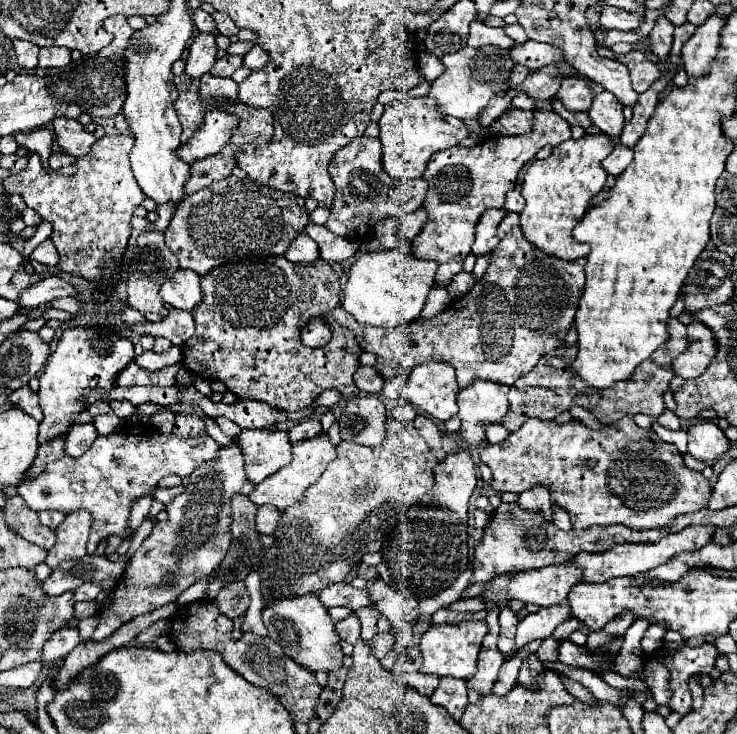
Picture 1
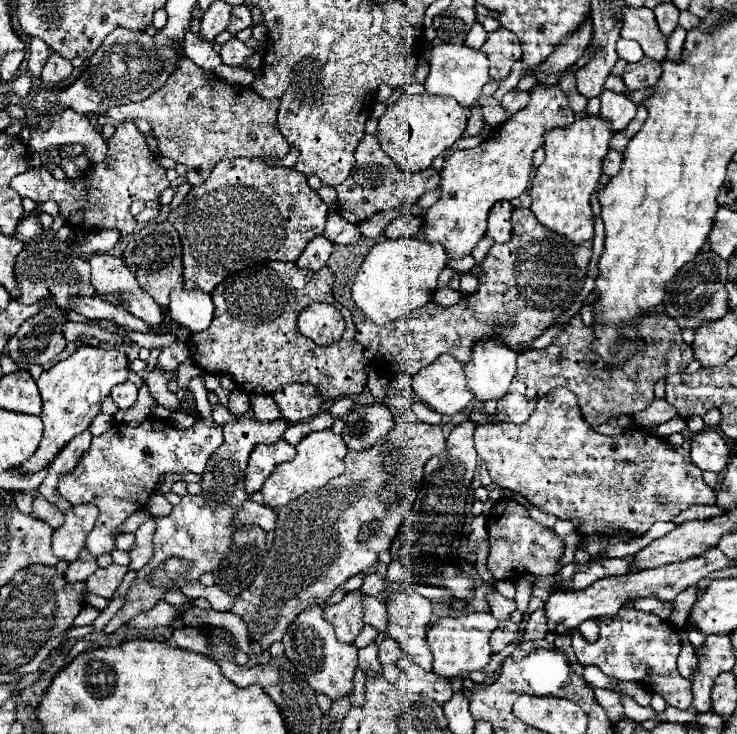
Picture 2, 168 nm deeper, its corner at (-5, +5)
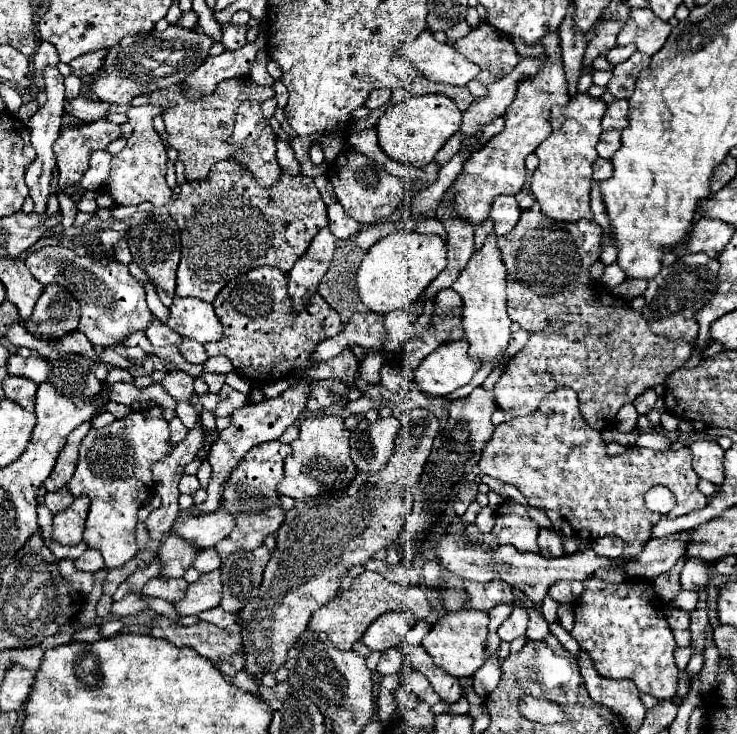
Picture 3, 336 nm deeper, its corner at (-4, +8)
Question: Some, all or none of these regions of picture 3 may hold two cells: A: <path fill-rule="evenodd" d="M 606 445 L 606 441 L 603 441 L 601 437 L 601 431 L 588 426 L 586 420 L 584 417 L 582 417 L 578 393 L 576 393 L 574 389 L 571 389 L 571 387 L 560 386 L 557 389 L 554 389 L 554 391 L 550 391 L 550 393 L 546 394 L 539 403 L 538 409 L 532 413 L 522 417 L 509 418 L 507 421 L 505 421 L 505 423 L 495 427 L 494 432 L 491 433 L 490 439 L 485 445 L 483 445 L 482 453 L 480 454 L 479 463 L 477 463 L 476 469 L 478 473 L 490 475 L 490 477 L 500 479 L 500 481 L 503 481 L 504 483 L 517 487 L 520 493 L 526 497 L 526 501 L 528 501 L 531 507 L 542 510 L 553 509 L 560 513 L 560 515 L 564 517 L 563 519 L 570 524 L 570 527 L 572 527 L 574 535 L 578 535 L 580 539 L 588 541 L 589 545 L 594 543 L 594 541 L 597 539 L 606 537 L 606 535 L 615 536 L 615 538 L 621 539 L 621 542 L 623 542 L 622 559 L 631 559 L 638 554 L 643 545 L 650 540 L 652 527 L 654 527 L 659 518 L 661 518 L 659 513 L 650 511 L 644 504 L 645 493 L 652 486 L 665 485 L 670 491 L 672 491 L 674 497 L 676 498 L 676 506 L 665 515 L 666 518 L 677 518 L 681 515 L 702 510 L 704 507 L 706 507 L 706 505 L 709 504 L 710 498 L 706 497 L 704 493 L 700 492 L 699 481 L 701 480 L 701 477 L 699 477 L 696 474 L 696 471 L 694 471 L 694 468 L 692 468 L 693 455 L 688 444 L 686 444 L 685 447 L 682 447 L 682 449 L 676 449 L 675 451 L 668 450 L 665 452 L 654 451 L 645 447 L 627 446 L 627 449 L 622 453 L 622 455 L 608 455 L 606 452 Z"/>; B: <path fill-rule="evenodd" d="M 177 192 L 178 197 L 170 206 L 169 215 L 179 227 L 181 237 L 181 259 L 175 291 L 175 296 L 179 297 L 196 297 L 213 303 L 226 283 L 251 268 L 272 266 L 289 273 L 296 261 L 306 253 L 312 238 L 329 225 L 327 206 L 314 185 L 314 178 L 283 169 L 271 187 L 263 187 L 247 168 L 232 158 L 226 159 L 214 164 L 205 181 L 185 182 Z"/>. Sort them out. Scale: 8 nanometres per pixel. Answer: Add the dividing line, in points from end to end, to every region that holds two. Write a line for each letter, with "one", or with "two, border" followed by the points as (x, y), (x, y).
A: one
B: one

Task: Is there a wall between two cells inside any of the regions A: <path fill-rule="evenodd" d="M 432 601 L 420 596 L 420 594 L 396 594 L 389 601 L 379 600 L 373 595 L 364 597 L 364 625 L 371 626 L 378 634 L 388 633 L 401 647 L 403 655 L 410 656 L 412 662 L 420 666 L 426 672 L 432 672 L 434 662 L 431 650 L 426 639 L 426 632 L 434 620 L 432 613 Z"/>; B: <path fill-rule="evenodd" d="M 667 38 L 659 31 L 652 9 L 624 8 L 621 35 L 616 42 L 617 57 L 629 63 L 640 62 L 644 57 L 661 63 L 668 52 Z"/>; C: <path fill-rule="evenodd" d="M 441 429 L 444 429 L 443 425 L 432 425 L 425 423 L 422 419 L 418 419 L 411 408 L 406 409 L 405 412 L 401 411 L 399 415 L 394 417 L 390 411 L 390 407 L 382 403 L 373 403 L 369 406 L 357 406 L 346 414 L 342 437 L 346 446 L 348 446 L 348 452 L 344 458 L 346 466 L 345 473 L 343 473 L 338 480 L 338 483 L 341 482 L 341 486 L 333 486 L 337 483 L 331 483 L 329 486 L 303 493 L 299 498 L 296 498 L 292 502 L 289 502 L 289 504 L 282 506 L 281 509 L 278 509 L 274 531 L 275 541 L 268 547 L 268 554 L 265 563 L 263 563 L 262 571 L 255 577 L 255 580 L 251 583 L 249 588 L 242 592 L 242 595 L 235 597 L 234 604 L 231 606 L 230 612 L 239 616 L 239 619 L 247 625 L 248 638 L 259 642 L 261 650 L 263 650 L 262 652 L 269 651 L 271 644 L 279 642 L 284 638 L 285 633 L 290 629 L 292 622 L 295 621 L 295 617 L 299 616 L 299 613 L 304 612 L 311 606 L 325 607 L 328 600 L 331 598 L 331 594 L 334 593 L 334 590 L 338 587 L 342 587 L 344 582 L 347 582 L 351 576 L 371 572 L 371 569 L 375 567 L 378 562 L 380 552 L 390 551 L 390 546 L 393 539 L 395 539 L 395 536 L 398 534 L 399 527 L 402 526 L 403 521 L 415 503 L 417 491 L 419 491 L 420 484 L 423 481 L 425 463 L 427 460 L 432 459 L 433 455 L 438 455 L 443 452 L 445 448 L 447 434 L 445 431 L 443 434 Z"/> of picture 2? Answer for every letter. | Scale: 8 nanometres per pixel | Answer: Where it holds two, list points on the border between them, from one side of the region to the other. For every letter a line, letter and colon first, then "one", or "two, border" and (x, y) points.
A: two, border (388, 601), (387, 617), (388, 632)
B: two, border (620, 37), (635, 41), (644, 56)
C: two, border (394, 417), (394, 426), (371, 447), (360, 451), (348, 450)

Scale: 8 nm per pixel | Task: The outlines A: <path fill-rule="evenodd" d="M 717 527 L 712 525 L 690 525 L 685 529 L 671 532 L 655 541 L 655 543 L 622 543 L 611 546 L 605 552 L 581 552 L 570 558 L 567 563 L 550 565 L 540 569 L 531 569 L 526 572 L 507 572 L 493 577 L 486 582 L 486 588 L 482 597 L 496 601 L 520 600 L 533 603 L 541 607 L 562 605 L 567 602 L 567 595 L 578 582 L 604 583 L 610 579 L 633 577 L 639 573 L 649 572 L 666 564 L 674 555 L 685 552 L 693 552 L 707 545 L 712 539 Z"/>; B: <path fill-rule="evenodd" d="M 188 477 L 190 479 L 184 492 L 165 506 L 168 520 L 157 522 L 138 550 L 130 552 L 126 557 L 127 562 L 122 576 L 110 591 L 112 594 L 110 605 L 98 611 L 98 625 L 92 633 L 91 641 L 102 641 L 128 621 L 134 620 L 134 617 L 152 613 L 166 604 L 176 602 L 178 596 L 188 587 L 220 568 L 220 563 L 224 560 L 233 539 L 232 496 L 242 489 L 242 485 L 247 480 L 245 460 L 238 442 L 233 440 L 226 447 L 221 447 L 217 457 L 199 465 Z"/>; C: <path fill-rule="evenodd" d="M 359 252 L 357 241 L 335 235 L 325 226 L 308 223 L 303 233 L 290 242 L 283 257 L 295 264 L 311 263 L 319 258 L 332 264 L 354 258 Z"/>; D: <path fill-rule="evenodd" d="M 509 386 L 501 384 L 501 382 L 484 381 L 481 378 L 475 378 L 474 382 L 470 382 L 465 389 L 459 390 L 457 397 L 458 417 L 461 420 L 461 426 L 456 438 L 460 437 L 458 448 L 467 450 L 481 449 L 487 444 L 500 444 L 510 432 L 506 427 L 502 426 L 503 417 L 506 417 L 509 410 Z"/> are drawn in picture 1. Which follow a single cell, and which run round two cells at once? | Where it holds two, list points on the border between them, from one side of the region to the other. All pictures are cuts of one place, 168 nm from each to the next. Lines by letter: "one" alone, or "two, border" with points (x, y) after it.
A: two, border (567, 563), (574, 564), (580, 569), (581, 581)
B: one
C: two, border (302, 233), (317, 245), (320, 257)
D: two, border (501, 424), (492, 422), (485, 427), (485, 437), (488, 443)

